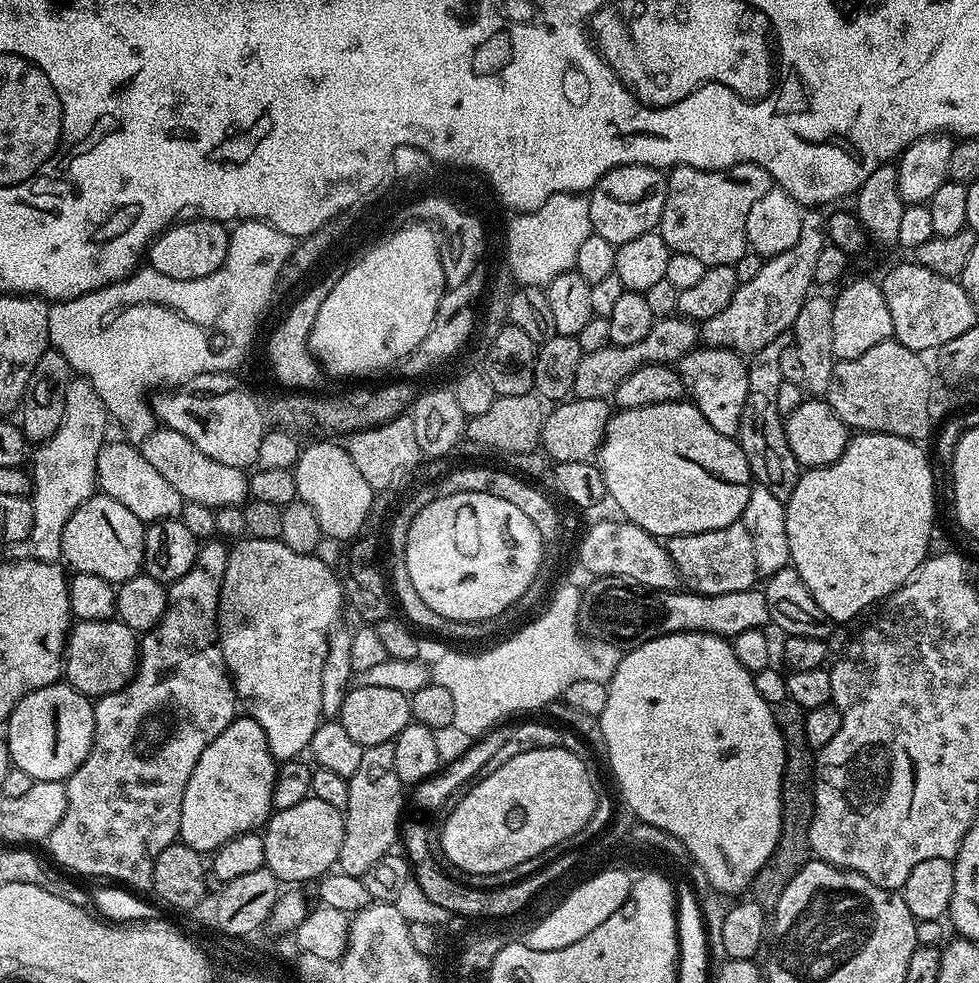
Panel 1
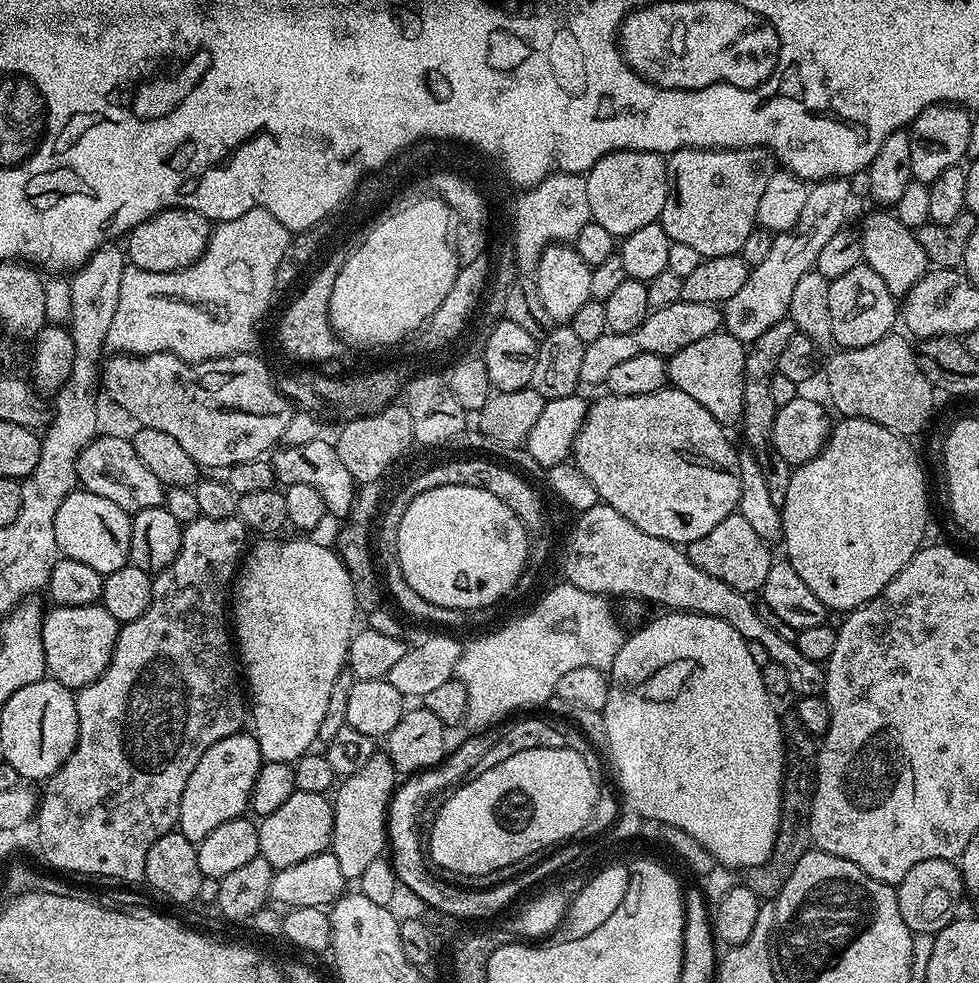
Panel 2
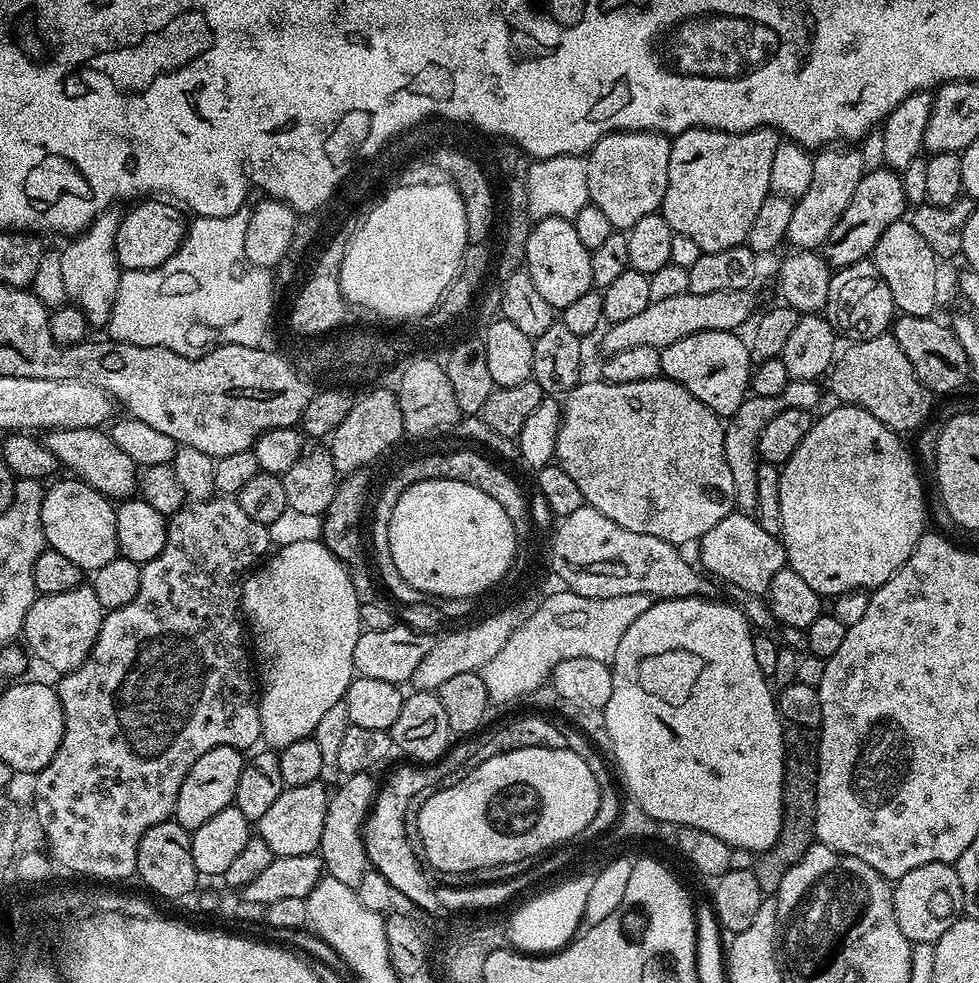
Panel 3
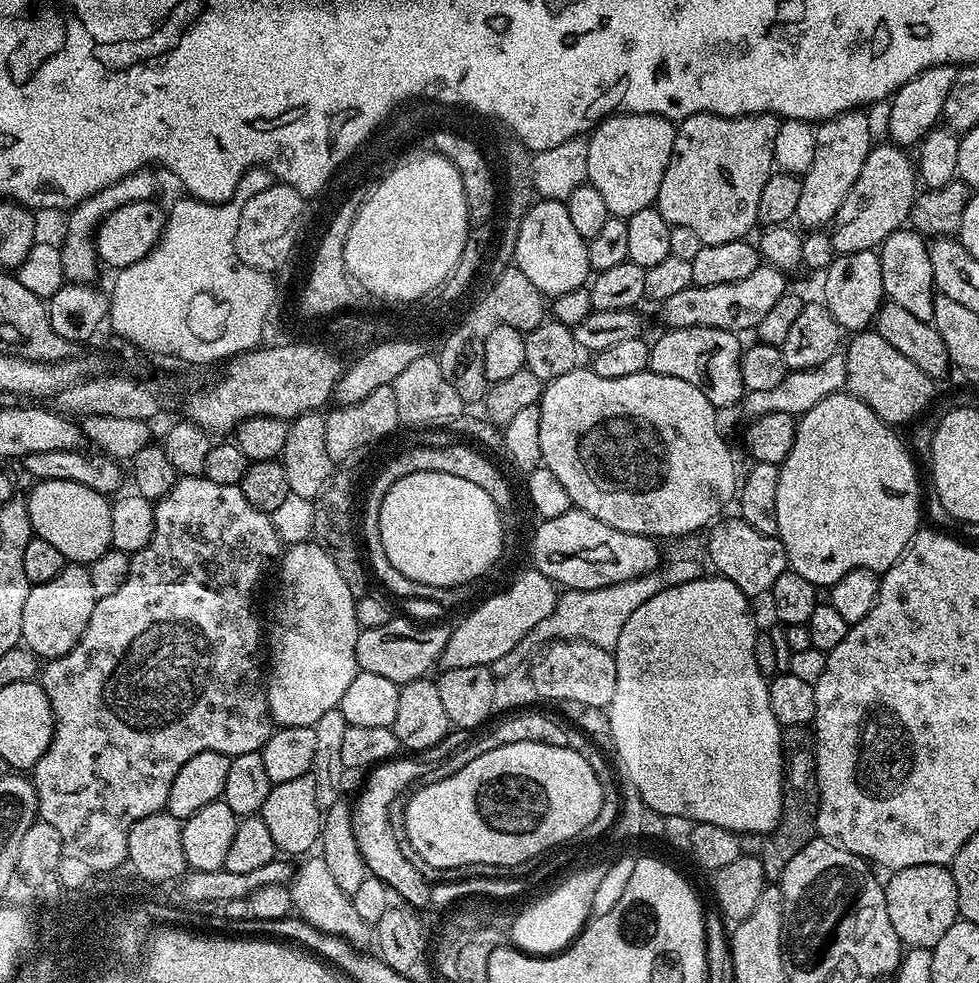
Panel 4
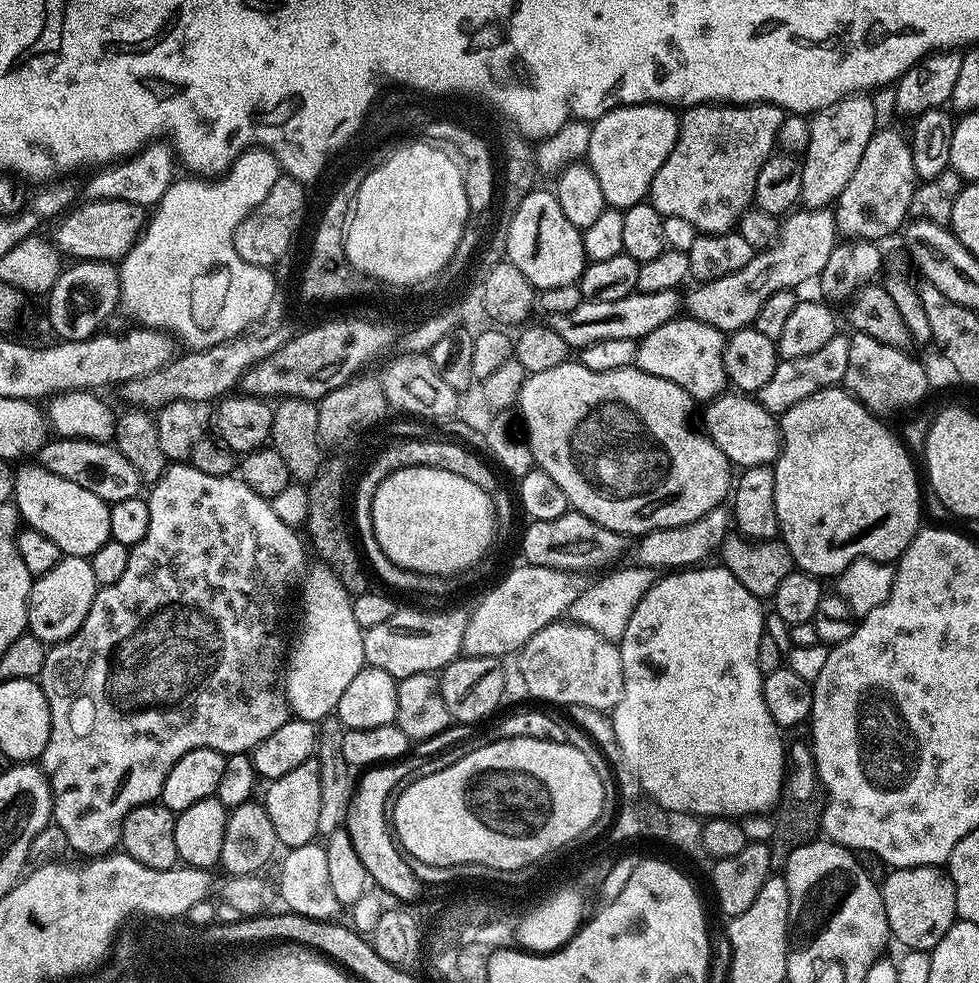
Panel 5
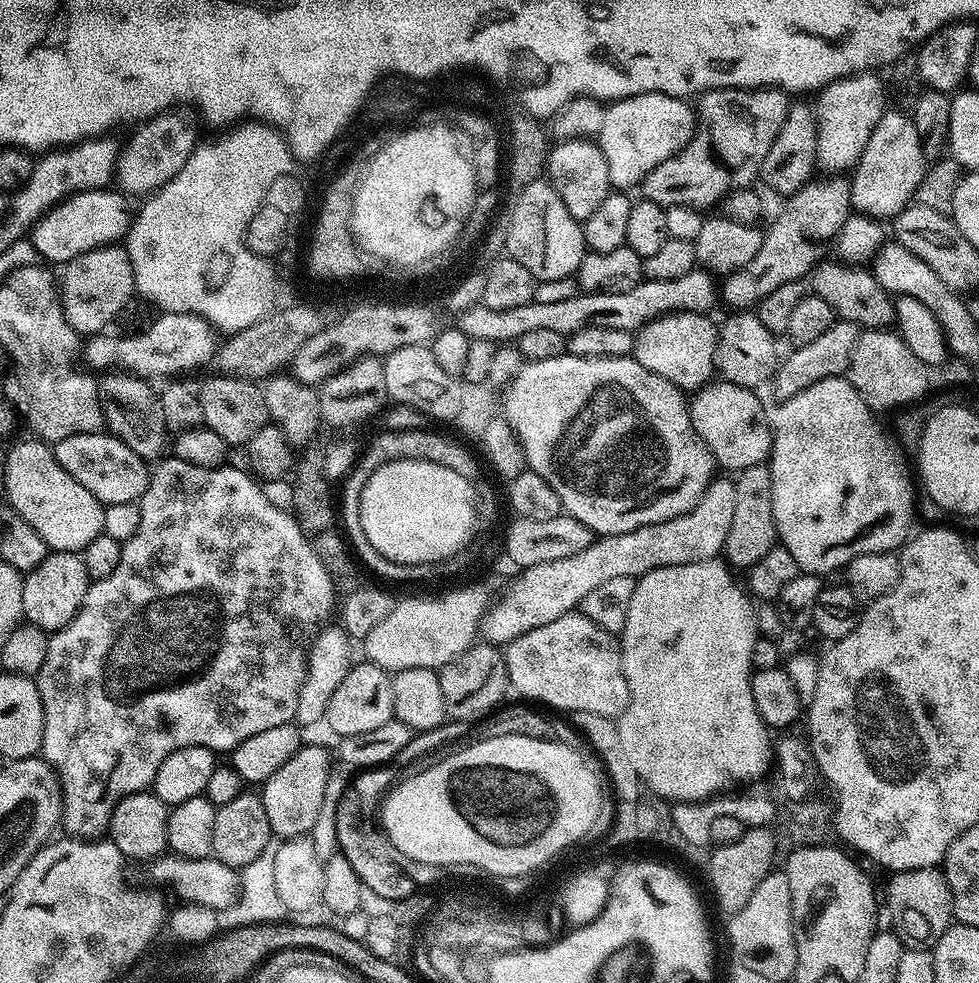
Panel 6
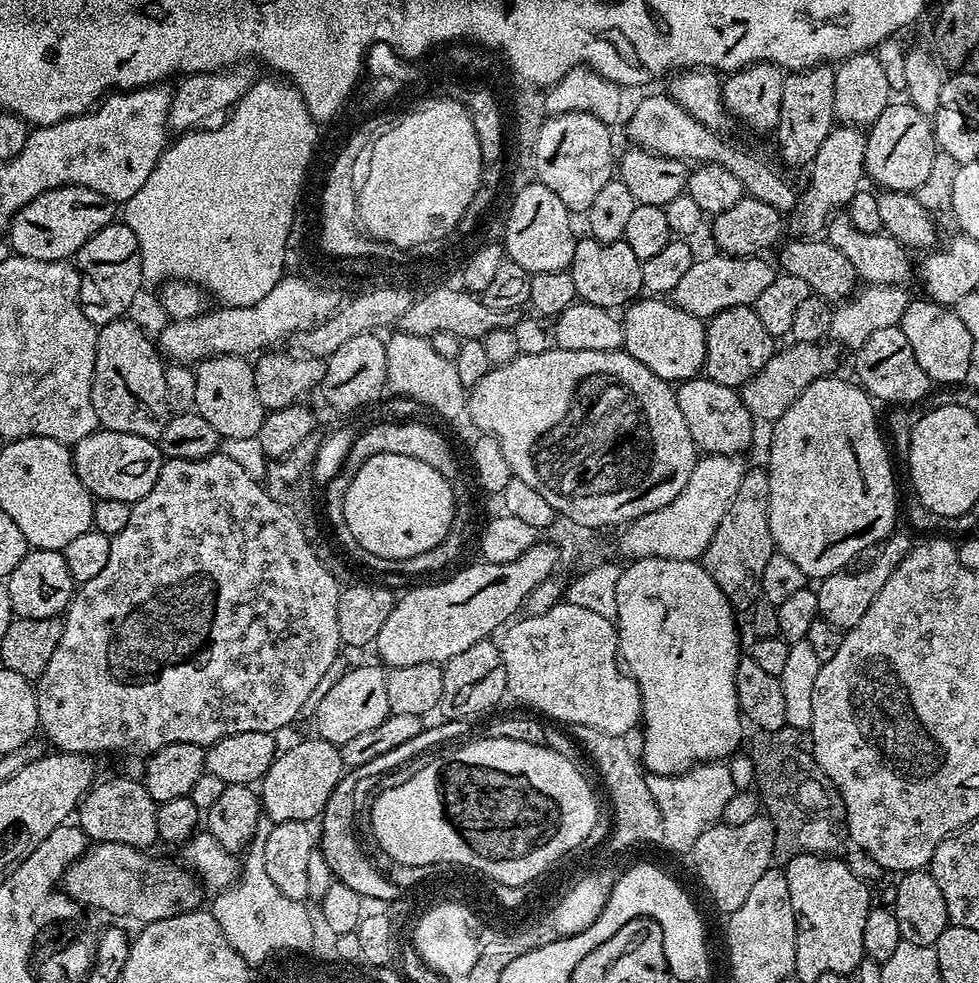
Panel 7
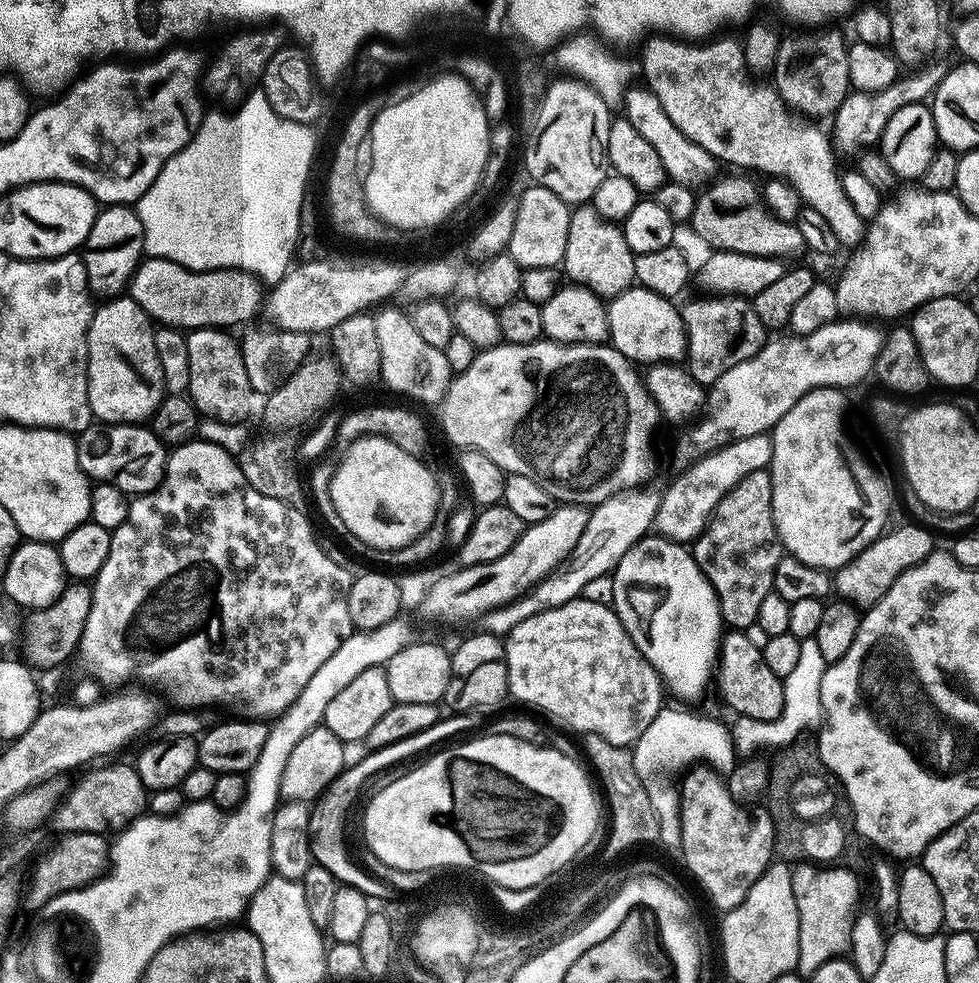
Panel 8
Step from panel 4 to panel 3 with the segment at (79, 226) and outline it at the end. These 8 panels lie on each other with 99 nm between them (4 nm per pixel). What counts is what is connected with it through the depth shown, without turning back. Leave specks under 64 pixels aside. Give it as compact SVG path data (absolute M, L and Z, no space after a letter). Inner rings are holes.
M113 206L98 214L94 222L88 225L83 232L75 238L69 239L65 248L59 249L60 265L62 266L62 286L64 295L71 303L82 310L82 314L88 319L93 329L103 329L112 316L112 307L120 293L120 273L122 271L118 258L116 257L116 239L118 238L118 226L122 219L119 207Z

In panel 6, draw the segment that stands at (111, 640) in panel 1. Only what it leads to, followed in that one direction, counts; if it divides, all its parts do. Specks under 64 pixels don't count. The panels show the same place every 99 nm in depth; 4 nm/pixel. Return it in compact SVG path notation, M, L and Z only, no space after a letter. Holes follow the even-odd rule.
M49 551L43 562L24 576L22 586L24 620L49 634L57 632L59 628L65 628L78 614L82 598L86 598L89 583L83 555Z

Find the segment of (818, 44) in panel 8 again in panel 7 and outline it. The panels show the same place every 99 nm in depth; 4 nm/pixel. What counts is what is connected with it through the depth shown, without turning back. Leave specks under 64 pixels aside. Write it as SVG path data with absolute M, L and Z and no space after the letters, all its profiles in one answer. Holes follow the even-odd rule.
M817 64L815 68L792 70L785 75L782 86L782 110L778 114L778 126L774 133L780 156L788 164L803 169L811 165L818 146L826 142L831 134L836 115L834 114L835 67Z

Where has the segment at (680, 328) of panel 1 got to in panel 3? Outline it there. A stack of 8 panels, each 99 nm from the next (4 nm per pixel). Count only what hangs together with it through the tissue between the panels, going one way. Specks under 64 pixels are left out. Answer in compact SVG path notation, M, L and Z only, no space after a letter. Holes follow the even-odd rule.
M730 290L722 294L690 294L687 292L678 294L678 298L666 298L662 302L652 302L635 318L608 324L599 333L601 353L604 356L613 356L622 350L631 350L633 346L654 346L662 349L666 346L674 346L674 342L679 342L682 338L690 338L690 334L699 332L736 332L744 323L747 325L757 311L756 300L752 295L751 291L743 292L742 290Z

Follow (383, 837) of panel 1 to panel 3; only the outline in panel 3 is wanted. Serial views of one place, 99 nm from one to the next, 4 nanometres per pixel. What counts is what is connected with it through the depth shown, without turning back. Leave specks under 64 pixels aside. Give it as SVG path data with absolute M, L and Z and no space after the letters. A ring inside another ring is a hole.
M372 772L344 776L335 785L336 792L334 788L328 798L326 823L322 825L322 842L318 855L324 861L325 873L342 882L342 886L356 888L362 882L362 874L370 871L364 845L364 823L368 820L369 812L372 811L372 803L376 800L378 791L378 780L374 777Z

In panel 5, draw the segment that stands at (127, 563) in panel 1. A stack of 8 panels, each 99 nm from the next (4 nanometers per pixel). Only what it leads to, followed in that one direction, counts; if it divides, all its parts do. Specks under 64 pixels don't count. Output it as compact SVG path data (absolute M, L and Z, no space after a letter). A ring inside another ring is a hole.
M24 462L15 469L12 494L21 521L50 538L50 542L54 542L65 556L90 558L112 539L107 502L98 498L98 494L90 494L90 490L70 482L70 478L58 478L58 474L49 472L39 462Z

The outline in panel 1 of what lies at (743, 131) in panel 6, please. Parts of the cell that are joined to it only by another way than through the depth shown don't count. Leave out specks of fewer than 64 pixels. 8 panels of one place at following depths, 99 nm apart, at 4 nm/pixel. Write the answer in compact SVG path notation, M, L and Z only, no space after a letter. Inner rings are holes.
M689 164L667 173L666 206L658 231L666 246L673 252L691 254L709 268L731 264L749 251L746 218L754 202L774 187L772 176L757 164L736 164L722 172L703 172Z

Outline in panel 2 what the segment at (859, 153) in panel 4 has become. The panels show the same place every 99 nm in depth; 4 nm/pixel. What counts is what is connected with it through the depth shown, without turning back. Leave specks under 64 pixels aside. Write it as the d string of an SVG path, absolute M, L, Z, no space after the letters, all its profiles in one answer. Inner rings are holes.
M844 178L815 181L808 189L795 228L773 235L766 262L751 269L742 290L738 290L738 294L734 294L734 298L723 305L723 327L731 336L738 338L741 344L751 344L754 338L766 334L774 322L787 317L794 286L798 286L802 274L815 269L822 246L826 246L826 242L830 242L830 238L834 238L834 234L838 234L838 230L849 223L848 203L852 200L852 188L848 184L851 183Z

